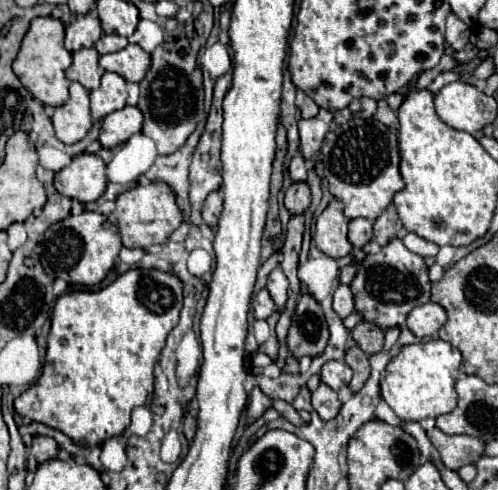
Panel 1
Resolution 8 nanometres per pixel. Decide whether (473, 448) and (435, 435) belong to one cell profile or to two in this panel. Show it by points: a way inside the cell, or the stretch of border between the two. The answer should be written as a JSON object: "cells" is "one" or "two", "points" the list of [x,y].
{"cells":"one","points":[[460,453]]}

